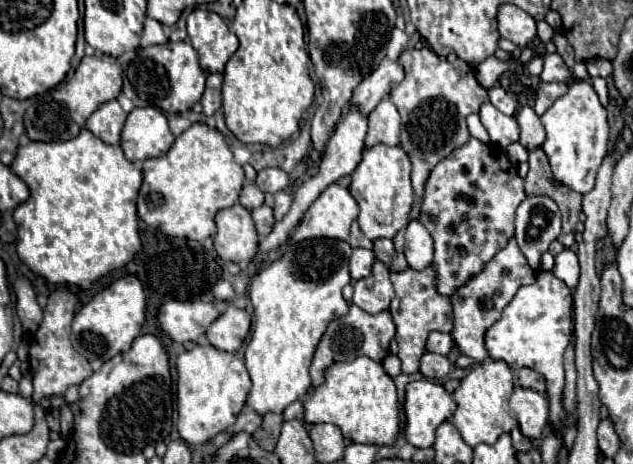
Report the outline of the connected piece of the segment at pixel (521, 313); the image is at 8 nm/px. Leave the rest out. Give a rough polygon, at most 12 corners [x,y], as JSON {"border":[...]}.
{"border":[[538,272],[488,328],[490,358],[546,378],[564,418],[572,292]]}

